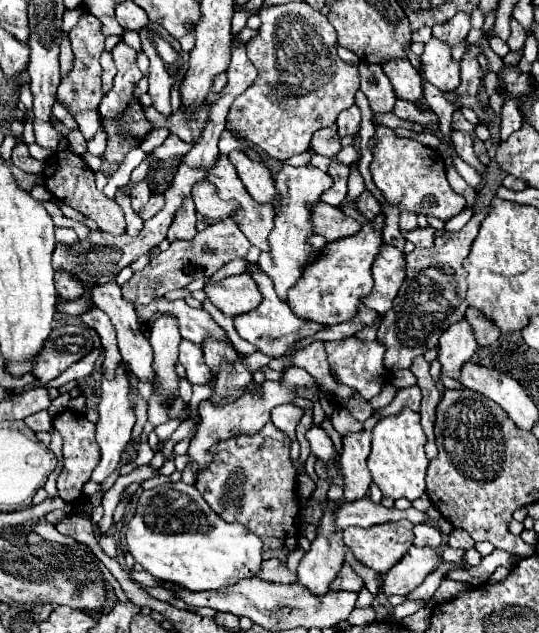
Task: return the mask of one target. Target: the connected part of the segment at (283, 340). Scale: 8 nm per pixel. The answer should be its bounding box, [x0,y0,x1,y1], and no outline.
[233,264,323,358]

